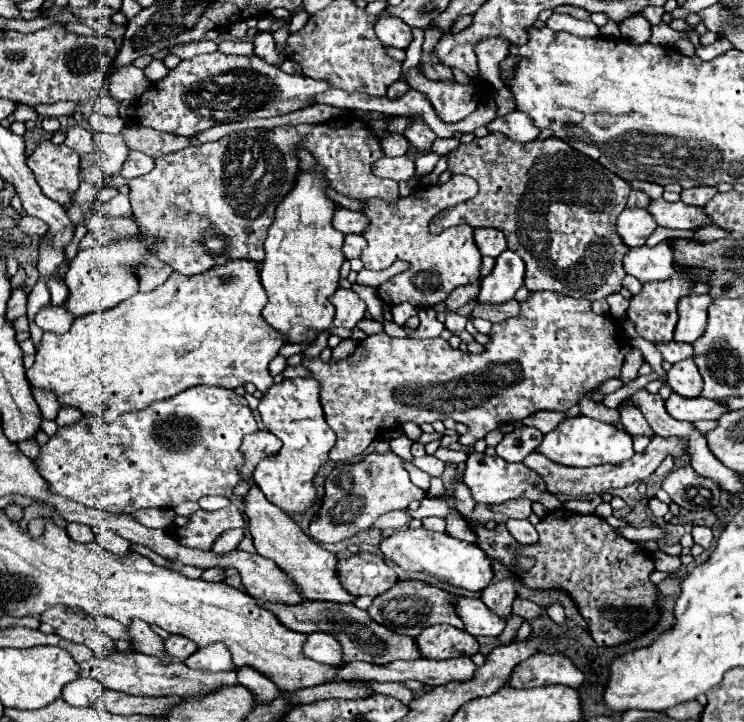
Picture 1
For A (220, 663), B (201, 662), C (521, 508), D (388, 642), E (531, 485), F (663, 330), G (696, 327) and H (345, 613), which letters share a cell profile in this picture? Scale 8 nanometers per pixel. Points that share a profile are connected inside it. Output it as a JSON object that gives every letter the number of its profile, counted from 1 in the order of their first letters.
{"A":1,"B":1,"C":2,"D":3,"E":4,"F":5,"G":6,"H":3}

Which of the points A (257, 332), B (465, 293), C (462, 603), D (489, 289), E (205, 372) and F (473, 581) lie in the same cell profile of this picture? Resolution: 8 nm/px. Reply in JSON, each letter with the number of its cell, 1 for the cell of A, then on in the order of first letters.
{"A":1,"B":2,"C":3,"D":4,"E":1,"F":5}

